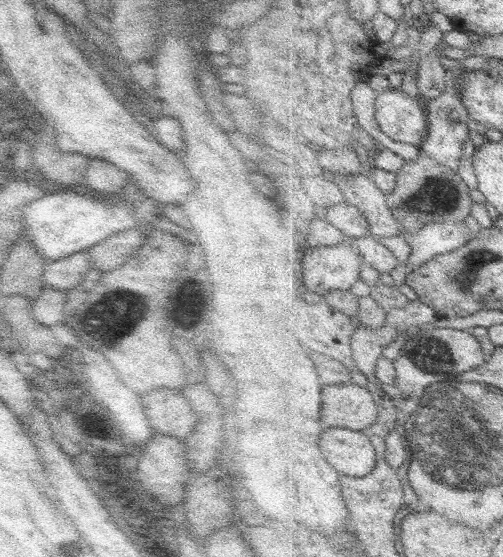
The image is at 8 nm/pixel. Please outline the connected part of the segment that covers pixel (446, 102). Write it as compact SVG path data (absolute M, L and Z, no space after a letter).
M451 69L448 75L448 84L442 96L435 98L427 104L428 110L428 138L421 146L426 154L436 159L444 166L451 168L454 172L459 173L462 159L464 158L465 143L467 139L471 140L471 129L469 129L469 121L472 120L468 107L464 104L462 98L462 83L466 77L465 71L469 69Z

